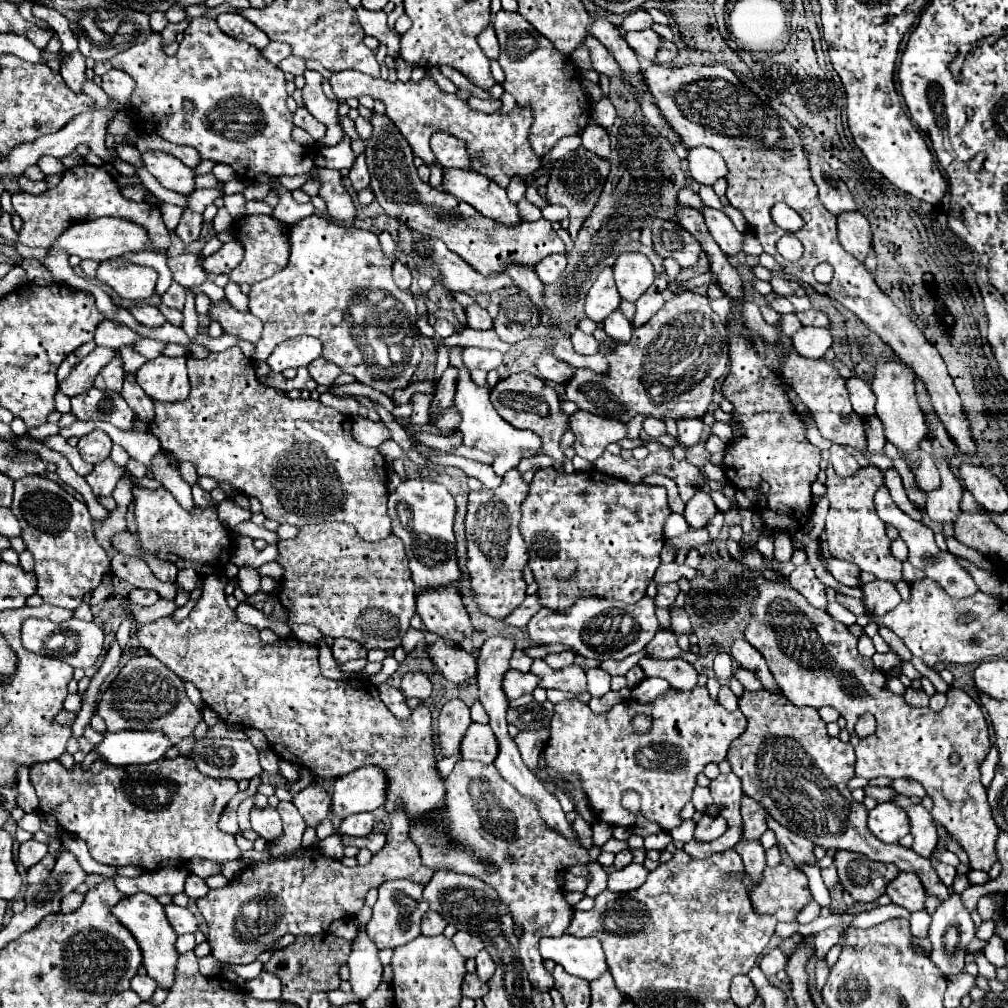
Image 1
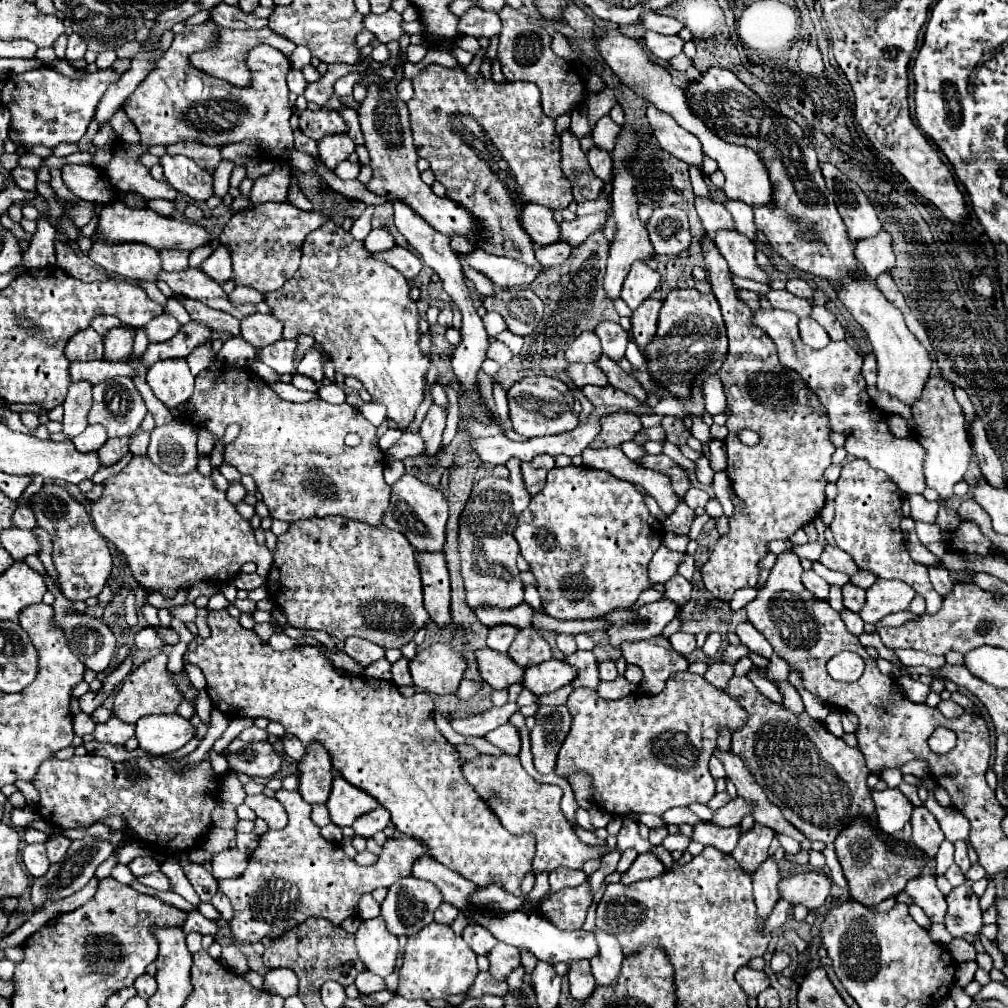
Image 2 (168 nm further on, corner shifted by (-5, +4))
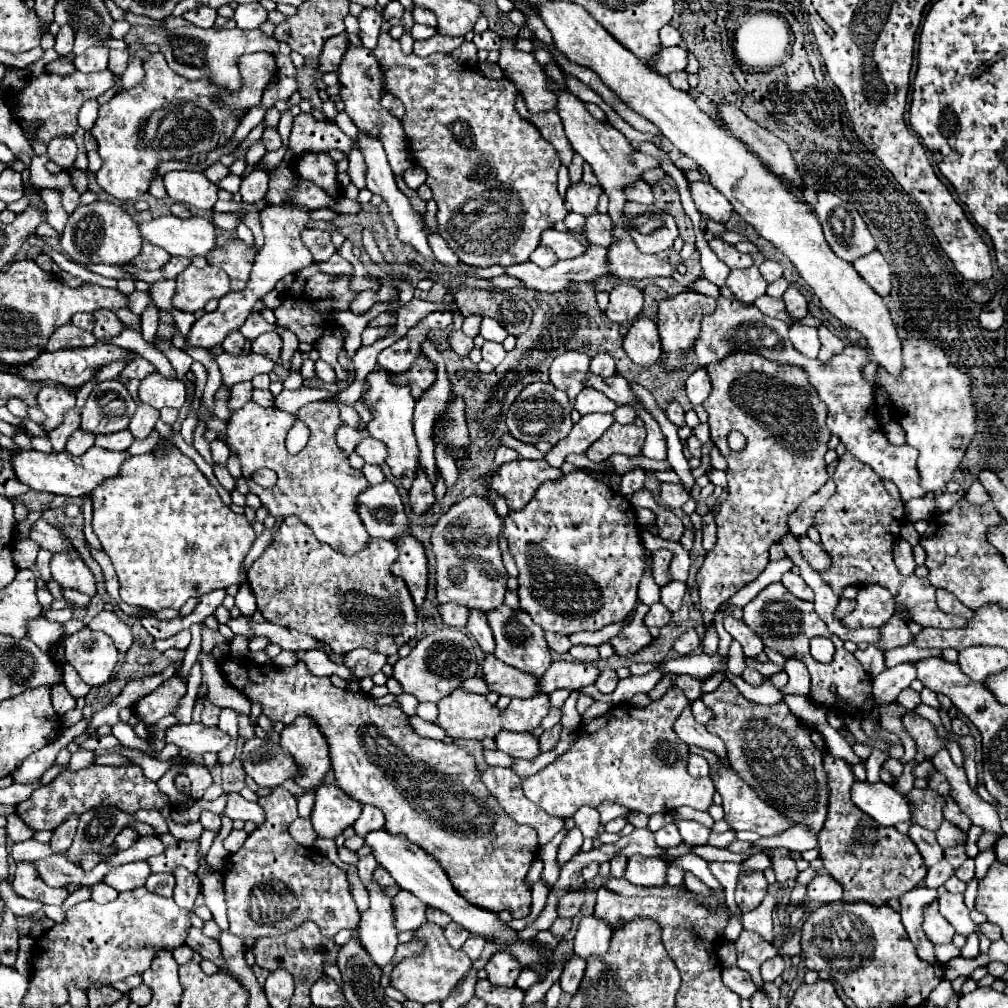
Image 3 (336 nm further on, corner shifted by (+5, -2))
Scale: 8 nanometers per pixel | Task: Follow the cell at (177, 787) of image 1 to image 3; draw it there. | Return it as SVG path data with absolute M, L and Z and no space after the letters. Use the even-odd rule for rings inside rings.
M92 765L80 771L64 771L56 779L46 785L34 789L34 793L18 803L16 813L28 827L34 831L50 829L54 831L68 817L80 817L86 811L94 811L98 807L114 807L126 815L136 815L142 809L162 811L164 807L172 807L168 795L162 793L154 781L150 781L138 765L130 767L102 767Z

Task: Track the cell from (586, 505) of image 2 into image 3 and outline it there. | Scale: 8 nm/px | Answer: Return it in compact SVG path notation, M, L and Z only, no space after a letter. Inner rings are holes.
M572 471L556 481L542 483L524 509L510 511L504 517L502 535L520 571L520 605L544 631L562 635L598 631L600 627L622 621L634 611L636 589L644 575L644 545L632 503L606 483L582 471Z

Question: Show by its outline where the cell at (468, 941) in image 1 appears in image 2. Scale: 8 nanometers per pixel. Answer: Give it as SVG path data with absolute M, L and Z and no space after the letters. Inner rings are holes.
M468 925L464 929L462 937L472 947L472 951L476 955L488 955L490 949L494 949L494 945L496 945L494 937L490 937L490 933L484 927L478 927L478 925Z

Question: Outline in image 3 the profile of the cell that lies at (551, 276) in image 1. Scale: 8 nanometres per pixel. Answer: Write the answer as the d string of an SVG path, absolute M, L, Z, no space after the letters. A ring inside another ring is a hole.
M536 247L536 251L530 255L530 261L532 263L536 263L538 267L542 267L542 269L546 269L546 267L550 267L550 265L554 265L558 259L556 259L556 255L548 249L548 247Z

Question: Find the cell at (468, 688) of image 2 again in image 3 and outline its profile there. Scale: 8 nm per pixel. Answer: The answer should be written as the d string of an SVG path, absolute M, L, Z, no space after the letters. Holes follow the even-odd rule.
M472 677L472 679L464 679L464 683L460 685L460 689L468 691L468 693L478 693L478 695L486 695L488 687L484 685L482 677Z

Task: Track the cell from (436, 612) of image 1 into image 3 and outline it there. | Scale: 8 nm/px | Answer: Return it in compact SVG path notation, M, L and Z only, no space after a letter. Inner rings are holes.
M404 535L404 539L396 539L396 547L400 555L392 565L392 573L406 581L416 607L422 607L428 589L428 559L424 545L416 537Z

